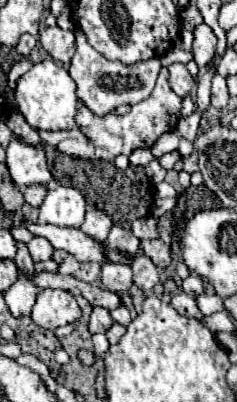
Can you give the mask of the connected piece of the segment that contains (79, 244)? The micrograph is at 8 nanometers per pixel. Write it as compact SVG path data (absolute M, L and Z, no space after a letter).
M16 223L26 225L34 235L46 237L54 249L64 249L72 253L78 261L102 261L102 247L104 243L96 243L90 237L86 237L80 229L68 229L68 227L56 227L56 225L38 225L38 223Z

